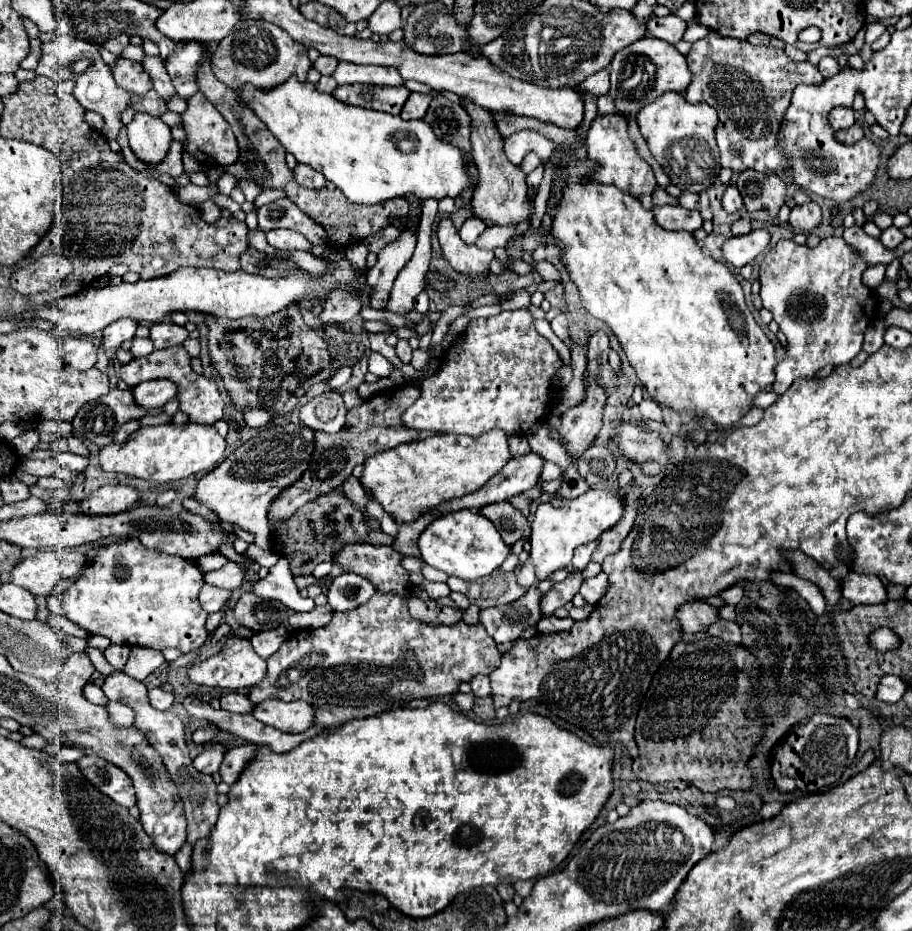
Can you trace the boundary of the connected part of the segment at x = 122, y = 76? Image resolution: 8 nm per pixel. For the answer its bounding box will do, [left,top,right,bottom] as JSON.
[112,58,152,94]

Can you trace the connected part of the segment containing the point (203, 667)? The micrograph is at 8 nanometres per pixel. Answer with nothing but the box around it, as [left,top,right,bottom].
[188,638,266,690]

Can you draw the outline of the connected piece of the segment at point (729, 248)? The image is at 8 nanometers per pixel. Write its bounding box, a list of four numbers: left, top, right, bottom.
[722,228,770,268]

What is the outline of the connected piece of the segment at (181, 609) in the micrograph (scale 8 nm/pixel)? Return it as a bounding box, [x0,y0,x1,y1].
[62,538,208,652]

